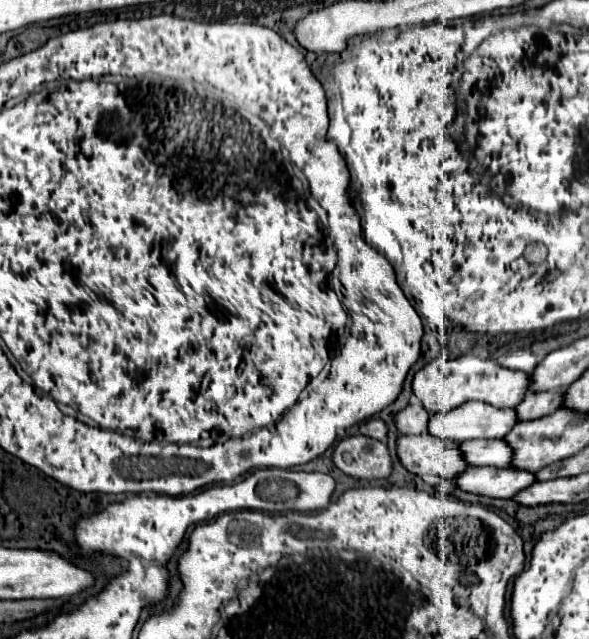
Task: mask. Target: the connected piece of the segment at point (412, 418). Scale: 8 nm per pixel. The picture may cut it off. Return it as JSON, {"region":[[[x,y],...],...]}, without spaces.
{"region":[[[415,397],[409,399],[409,405],[397,413],[397,429],[403,435],[421,435],[427,431],[427,423],[431,419],[431,413],[417,401]]]}

